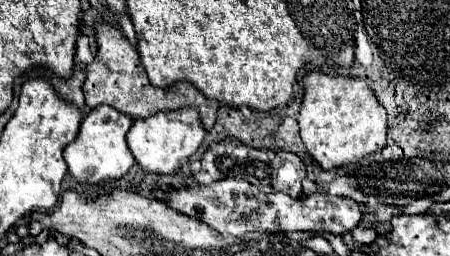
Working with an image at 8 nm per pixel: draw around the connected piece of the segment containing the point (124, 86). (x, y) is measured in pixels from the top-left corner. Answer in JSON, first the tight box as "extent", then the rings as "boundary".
{"extent":[83,21,219,129],"boundary":[[[97,21],[93,23],[95,35],[97,35],[97,55],[95,61],[85,67],[85,83],[83,83],[83,93],[85,93],[85,103],[87,107],[97,107],[99,103],[107,103],[115,109],[121,109],[121,113],[131,115],[133,119],[145,119],[155,111],[171,111],[171,109],[181,109],[181,107],[197,107],[203,119],[203,125],[211,129],[215,125],[215,115],[219,103],[215,99],[205,97],[195,85],[177,81],[167,89],[153,87],[147,79],[147,73],[139,61],[137,49],[127,41],[127,37],[121,33],[121,29],[113,27],[107,21]]]}

